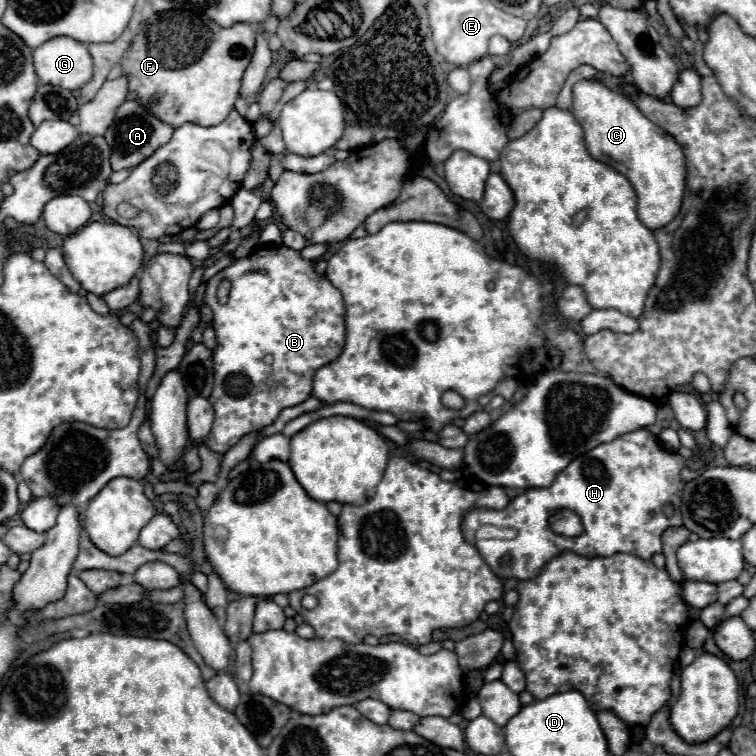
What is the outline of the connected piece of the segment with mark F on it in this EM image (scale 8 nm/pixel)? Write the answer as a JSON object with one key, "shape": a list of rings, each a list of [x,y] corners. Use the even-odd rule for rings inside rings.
{"shape":[[[166,10],[142,24],[142,30],[134,38],[130,50],[120,60],[122,74],[128,78],[128,90],[136,94],[136,100],[158,120],[178,128],[182,124],[194,122],[200,126],[220,124],[230,110],[240,92],[240,80],[250,64],[254,52],[256,32],[252,24],[238,22],[230,28],[224,28],[210,20],[208,16],[194,14],[188,10]]]}

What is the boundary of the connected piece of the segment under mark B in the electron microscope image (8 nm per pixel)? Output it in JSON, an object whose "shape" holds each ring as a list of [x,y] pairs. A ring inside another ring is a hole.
{"shape":[[[258,248],[246,258],[236,260],[226,270],[218,272],[208,280],[206,304],[214,312],[214,332],[216,332],[216,350],[214,350],[214,390],[210,402],[216,412],[216,420],[206,446],[214,452],[228,452],[234,444],[240,442],[246,434],[258,432],[276,422],[278,414],[288,408],[302,404],[312,394],[312,376],[314,372],[336,360],[344,346],[344,300],[342,294],[314,272],[314,266],[306,262],[300,252],[278,248]],[[230,280],[230,296],[226,304],[220,304],[216,298],[218,284]]]}

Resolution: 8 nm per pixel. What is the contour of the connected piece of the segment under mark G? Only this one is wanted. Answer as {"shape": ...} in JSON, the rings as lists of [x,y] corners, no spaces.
{"shape":[[[58,36],[34,48],[34,68],[40,84],[76,90],[92,76],[92,60],[86,44]]]}

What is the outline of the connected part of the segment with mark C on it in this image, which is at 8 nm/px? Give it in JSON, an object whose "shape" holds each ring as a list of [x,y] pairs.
{"shape":[[[580,80],[572,88],[574,94],[574,118],[584,130],[588,154],[606,156],[608,162],[624,174],[638,196],[638,218],[650,228],[666,226],[682,204],[682,192],[686,186],[686,166],[682,148],[676,140],[648,120],[622,92],[614,92],[600,82]]]}

